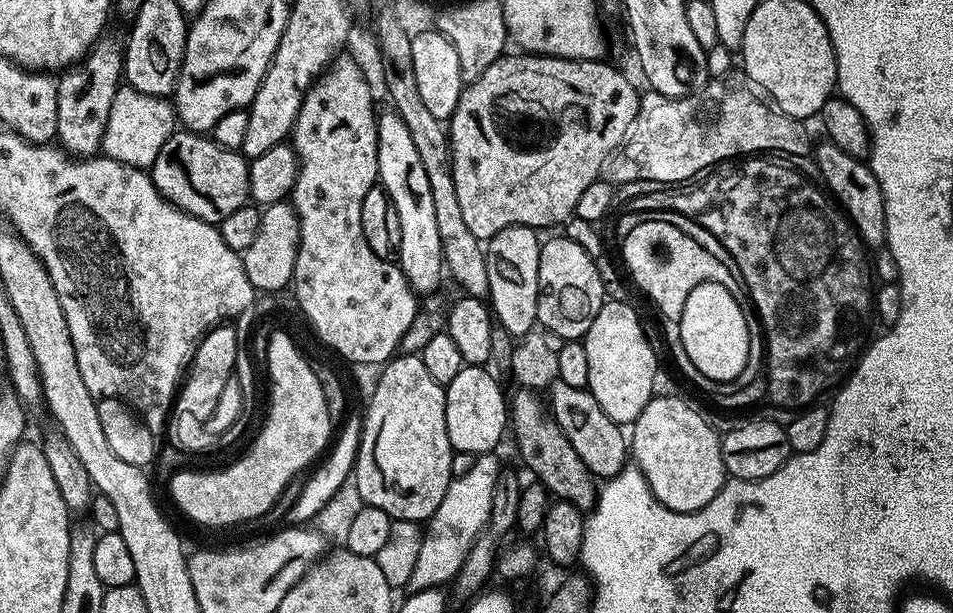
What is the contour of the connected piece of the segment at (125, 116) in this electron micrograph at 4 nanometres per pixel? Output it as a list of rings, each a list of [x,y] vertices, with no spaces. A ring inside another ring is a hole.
[[[121,90],[114,94],[114,103],[110,106],[110,119],[106,122],[102,145],[103,155],[126,166],[151,169],[154,158],[158,158],[162,146],[166,146],[166,142],[177,128],[178,117],[171,99]]]

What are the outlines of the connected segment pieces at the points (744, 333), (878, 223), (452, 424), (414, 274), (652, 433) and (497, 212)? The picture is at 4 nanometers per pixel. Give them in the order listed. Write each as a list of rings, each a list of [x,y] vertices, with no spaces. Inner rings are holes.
[[[718,282],[694,286],[690,298],[686,298],[686,306],[682,306],[678,329],[687,357],[706,378],[726,383],[742,374],[750,350],[748,327],[738,302],[734,302],[734,294],[726,286]]]
[[[831,142],[823,143],[817,143],[814,148],[816,168],[820,171],[821,178],[824,179],[825,185],[823,184],[823,187],[834,197],[835,203],[848,217],[861,241],[869,249],[883,249],[886,244],[884,239],[886,218],[884,217],[884,199],[882,198],[882,190],[878,186],[878,178],[861,157],[851,156],[846,150],[840,149]]]
[[[465,366],[454,378],[454,382],[446,385],[446,434],[450,438],[453,452],[475,452],[488,454],[492,447],[509,431],[509,401],[500,384],[488,373],[484,366]]]
[[[395,110],[379,113],[378,126],[378,177],[379,187],[390,194],[394,210],[398,210],[398,223],[402,233],[402,246],[398,263],[406,282],[417,294],[427,294],[441,287],[440,275],[446,272],[442,238],[438,236],[437,215],[434,214],[433,195],[421,155],[410,138],[399,113]]]
[[[653,395],[651,402],[630,426],[630,456],[660,504],[665,504],[672,512],[696,512],[706,506],[706,502],[710,502],[710,498],[714,498],[714,494],[718,494],[726,483],[720,449],[721,433],[715,432],[708,425],[707,418],[698,409],[691,408],[686,401],[679,400],[676,396],[660,395]]]
[[[505,54],[496,60],[489,66],[486,70],[486,74],[482,74],[482,78],[471,81],[465,87],[464,92],[460,95],[460,101],[458,106],[454,110],[450,123],[447,125],[446,131],[448,139],[451,145],[451,159],[452,159],[452,174],[454,180],[454,189],[457,190],[459,209],[462,210],[463,221],[466,222],[467,229],[470,230],[471,234],[474,234],[474,238],[481,242],[487,242],[492,239],[492,237],[498,235],[502,230],[512,227],[512,225],[517,224],[518,226],[526,226],[527,228],[535,228],[537,230],[543,230],[543,228],[552,228],[557,224],[557,226],[563,225],[565,221],[569,219],[575,213],[576,207],[578,206],[578,198],[582,198],[583,192],[586,191],[586,186],[590,186],[595,180],[601,179],[602,173],[605,171],[606,165],[609,160],[612,159],[614,153],[619,149],[620,145],[628,139],[628,131],[632,129],[632,123],[634,118],[638,114],[640,109],[640,97],[641,93],[636,92],[636,88],[615,68],[612,64],[604,64],[603,59],[599,60],[563,60],[561,56],[541,56],[539,54],[516,54],[520,56],[511,56],[511,54]]]

